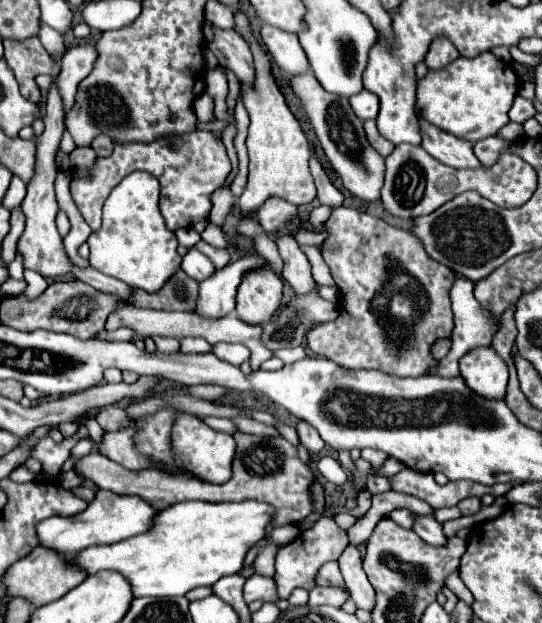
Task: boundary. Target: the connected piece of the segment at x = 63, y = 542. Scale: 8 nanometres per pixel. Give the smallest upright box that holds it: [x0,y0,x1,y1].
[35,490,155,556]

